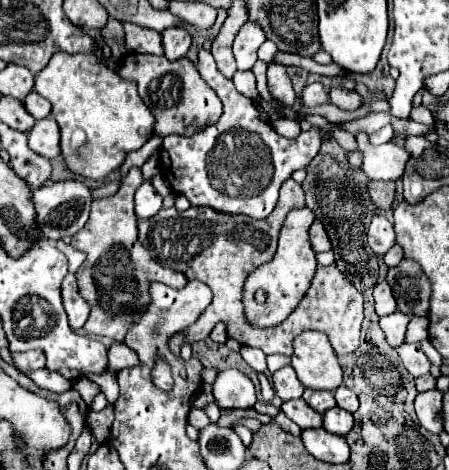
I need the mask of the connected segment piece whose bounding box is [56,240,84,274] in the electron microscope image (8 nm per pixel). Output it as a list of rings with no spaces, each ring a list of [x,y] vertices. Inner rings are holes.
[[[62,240],[56,242],[56,248],[58,248],[60,252],[64,252],[64,256],[68,258],[68,264],[70,264],[70,272],[74,274],[74,272],[82,266],[82,262],[84,262],[84,254],[78,252],[78,250],[74,250],[72,246],[66,246]]]

